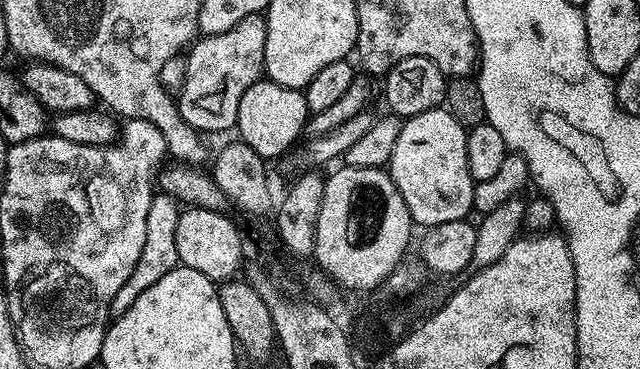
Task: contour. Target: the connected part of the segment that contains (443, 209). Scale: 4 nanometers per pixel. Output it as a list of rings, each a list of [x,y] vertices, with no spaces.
[[[446,107],[421,111],[421,115],[403,121],[397,147],[393,147],[389,172],[416,226],[461,221],[471,209],[476,182],[469,171],[467,130],[453,119]]]

